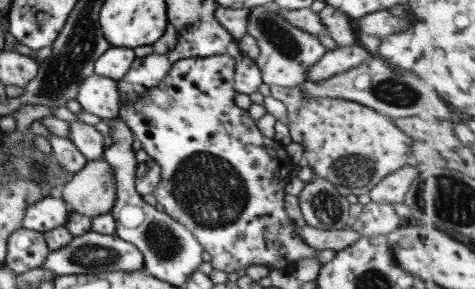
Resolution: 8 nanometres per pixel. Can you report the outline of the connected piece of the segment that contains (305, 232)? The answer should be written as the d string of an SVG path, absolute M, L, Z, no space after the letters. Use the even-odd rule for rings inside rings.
M312 226L299 227L299 235L310 248L314 250L344 250L354 244L362 234L354 232L352 228L320 230Z

